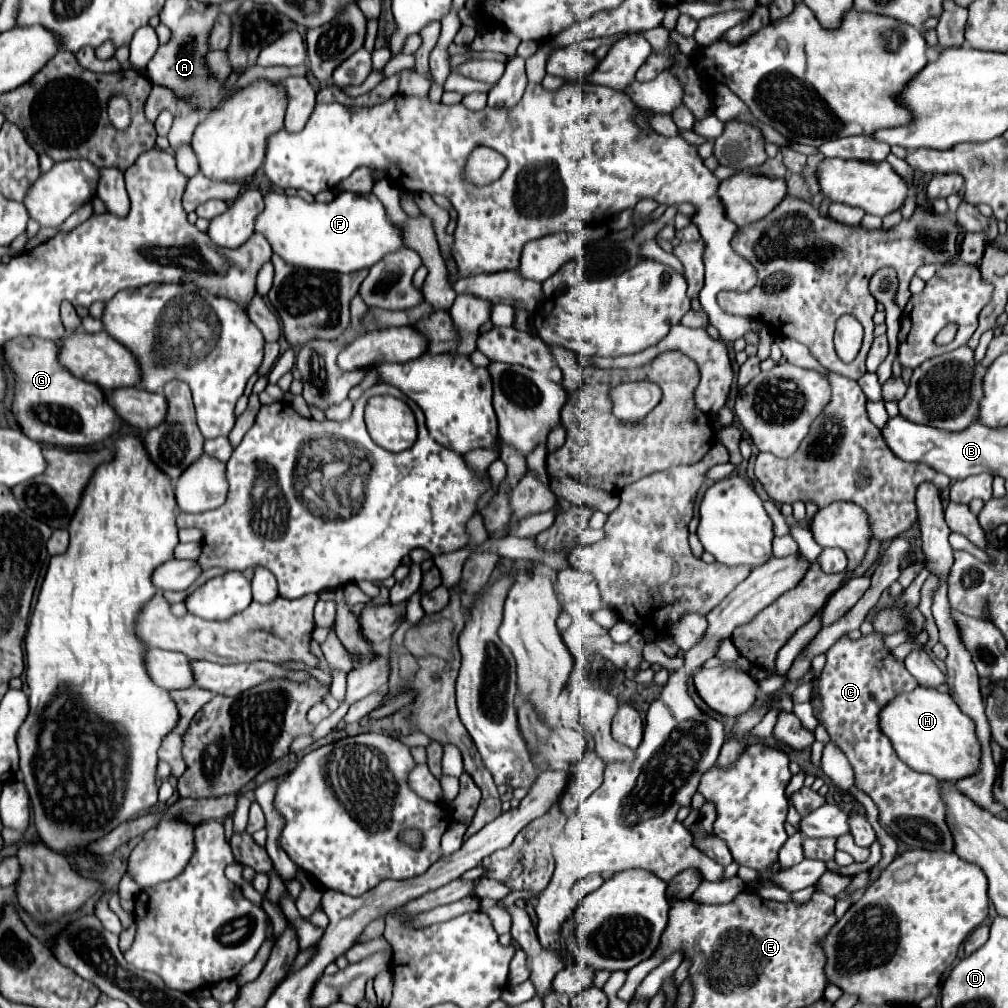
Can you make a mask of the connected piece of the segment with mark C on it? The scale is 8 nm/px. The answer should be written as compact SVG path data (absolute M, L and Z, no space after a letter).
M876 632L867 636L863 635L855 641L849 639L847 635L841 637L827 651L827 663L823 667L823 673L821 673L819 681L813 681L813 685L819 685L819 691L821 691L821 701L823 701L821 721L831 737L831 743L835 743L847 755L847 759L855 771L855 777L857 777L855 779L857 787L861 791L865 791L879 807L881 825L913 849L941 849L941 851L953 853L955 843L953 843L951 829L945 821L947 805L939 795L939 787L937 787L939 779L933 775L917 773L917 771L909 769L909 765L905 765L897 757L889 737L885 737L885 733L879 731L881 709L885 705L889 705L889 701L893 701L893 697L905 693L905 691L913 691L917 687L917 681L907 673L905 665L895 661L895 657L884 647L883 634Z

